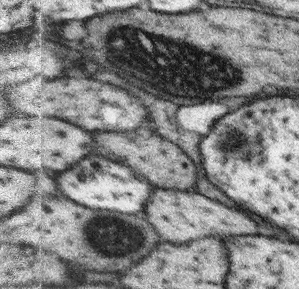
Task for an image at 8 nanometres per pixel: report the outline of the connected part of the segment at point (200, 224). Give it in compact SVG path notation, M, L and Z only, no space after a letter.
M156 189L146 205L150 223L156 227L160 237L170 243L186 243L200 237L226 237L226 235L254 235L258 233L258 223L250 219L244 211L222 205L220 201L210 201L198 193L184 193L176 189Z

